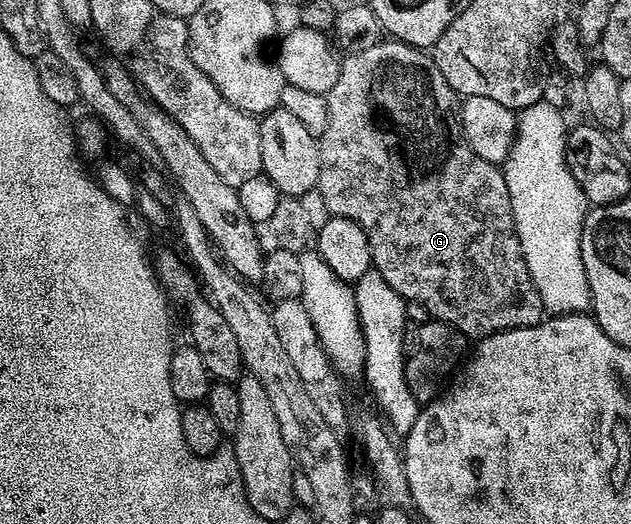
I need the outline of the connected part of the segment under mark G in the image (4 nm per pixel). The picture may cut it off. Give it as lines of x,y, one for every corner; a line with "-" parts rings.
382,38
376,46
351,52
345,59
341,61
338,69
336,86
332,86
332,90
325,95
328,102
328,126
322,131
321,136
317,137
320,178
316,191
322,199
323,209
330,216
356,220
368,238
373,271
379,272
384,282
388,282
388,286
392,286
392,290
396,290
396,294
400,294
403,300
411,305
419,304
424,311
430,312
426,314
435,320
451,324
463,336
481,338
504,330
527,328
542,323
544,309
540,302
540,294
532,282
532,274
528,274
520,238
516,234
506,173
499,165
480,158
480,154
471,150
462,139
462,125
456,111
456,94
452,86
444,82
444,74
440,74
433,55
429,51
413,48
410,44
403,44
401,40

